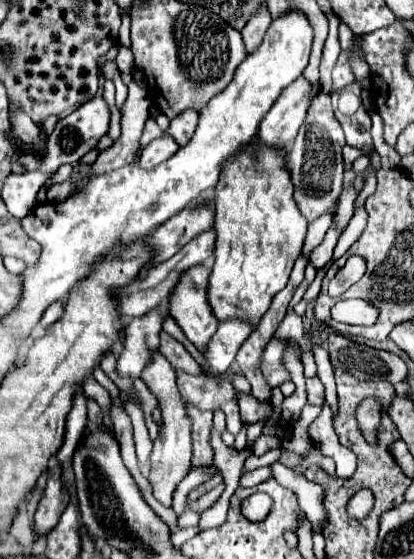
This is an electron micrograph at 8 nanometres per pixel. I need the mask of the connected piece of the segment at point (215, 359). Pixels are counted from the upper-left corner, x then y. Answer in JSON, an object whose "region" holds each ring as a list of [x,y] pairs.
{"region":[[[231,319],[231,321],[219,323],[219,329],[209,341],[209,349],[205,355],[211,371],[225,373],[235,361],[237,351],[241,349],[243,341],[251,335],[251,331],[253,331],[253,325],[249,321]]]}

